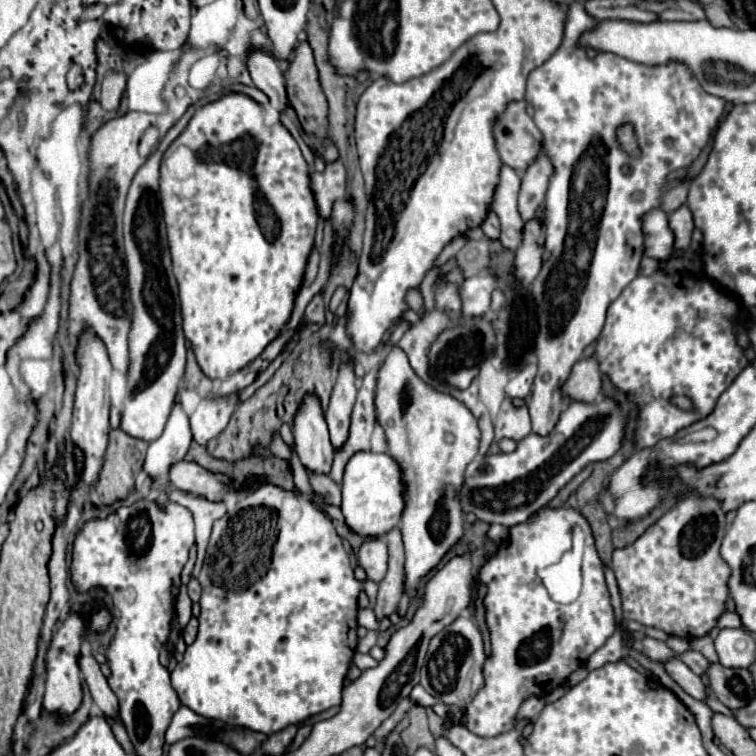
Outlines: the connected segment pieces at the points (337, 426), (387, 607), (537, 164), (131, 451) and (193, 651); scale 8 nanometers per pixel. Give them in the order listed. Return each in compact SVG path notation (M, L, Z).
M348 363L338 371L336 385L330 397L330 407L326 411L330 441L336 451L340 451L340 447L344 447L344 443L348 441L348 423L350 423L354 403L356 403L354 371L352 371L352 365Z
M392 529L390 533L384 535L384 539L388 543L390 561L388 561L388 573L380 581L380 589L374 605L374 613L378 621L396 613L404 591L404 547L402 547L400 529Z
M540 155L524 173L518 195L518 211L524 221L534 219L536 209L542 205L542 197L546 195L550 175L552 175L552 163L546 155Z
M110 431L110 443L106 451L106 461L96 485L96 493L104 505L122 501L134 489L136 475L144 465L144 451L148 443L134 439L124 431Z
M274 485L260 487L258 491L240 499L232 511L228 511L222 519L218 519L214 523L206 559L204 559L204 567L198 575L198 581L202 585L202 597L200 597L202 613L198 617L198 621L200 621L198 637L186 649L184 659L172 671L172 687L178 693L182 705L204 715L206 719L218 719L218 721L260 731L266 735L278 733L278 731L286 729L288 725L302 723L302 721L310 719L312 715L318 715L330 707L340 705L344 677L352 665L352 657L354 657L356 641L358 641L356 639L356 629L358 629L356 613L358 613L358 595L362 591L362 583L354 577L354 569L350 565L350 557L342 545L342 539L338 537L330 517L324 511L320 511L318 507L312 505L312 501L296 495L294 491L282 491Z

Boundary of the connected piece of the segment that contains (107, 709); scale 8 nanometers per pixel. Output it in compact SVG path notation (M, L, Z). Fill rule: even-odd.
M82 655L80 657L80 669L82 669L84 679L88 683L88 689L92 691L92 699L94 699L96 707L102 711L104 717L118 721L118 699L116 699L114 691L110 689L106 677L102 675L96 659Z

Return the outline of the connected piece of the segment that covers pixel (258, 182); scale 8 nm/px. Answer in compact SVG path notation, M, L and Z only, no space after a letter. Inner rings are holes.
M228 93L222 99L218 99L210 105L204 105L200 111L196 111L196 115L190 119L188 127L180 133L180 137L169 146L160 166L160 201L162 201L166 231L168 231L168 245L170 245L174 275L176 275L178 289L180 289L184 335L192 345L192 351L198 359L200 369L210 379L224 379L226 375L246 367L278 335L282 325L290 319L294 297L296 297L296 291L302 283L306 259L308 259L310 249L314 245L318 211L316 211L314 195L310 191L308 165L306 165L296 141L292 139L292 135L280 123L276 123L274 127L266 127L262 113L264 113L264 109L256 101L252 101L246 95L238 95L238 93Z

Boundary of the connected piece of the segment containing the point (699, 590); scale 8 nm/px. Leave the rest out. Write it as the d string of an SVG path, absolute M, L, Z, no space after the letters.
M686 495L652 527L648 527L632 545L616 549L612 557L612 571L616 571L616 581L620 587L624 619L662 629L668 635L676 635L682 639L698 639L708 635L716 627L720 615L726 611L726 599L730 597L730 567L720 557L720 543L724 539L726 527L726 513L720 499Z

